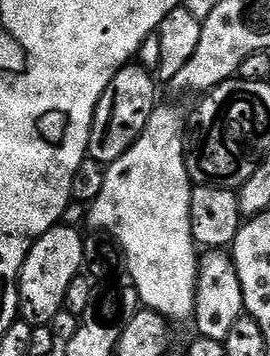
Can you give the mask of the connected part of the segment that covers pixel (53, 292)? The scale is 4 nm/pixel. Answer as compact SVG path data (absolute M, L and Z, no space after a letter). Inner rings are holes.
M60 224L33 244L19 273L19 318L22 321L31 326L45 326L54 323L54 318L64 313L65 292L69 292L69 284L80 277L82 270L79 269L85 266L84 235L79 232L76 227Z

